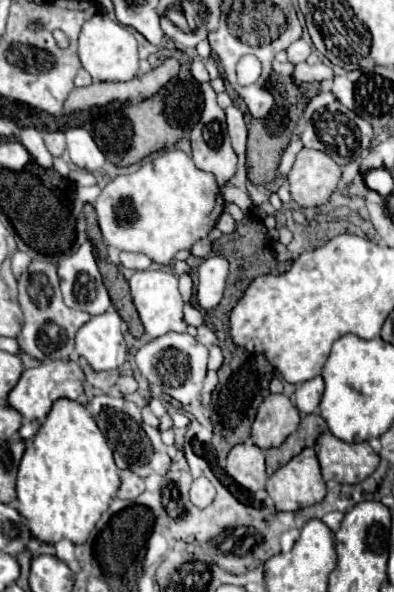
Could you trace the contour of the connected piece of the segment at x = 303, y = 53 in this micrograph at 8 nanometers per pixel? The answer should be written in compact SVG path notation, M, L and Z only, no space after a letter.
M297 40L293 42L289 48L287 48L287 56L289 56L289 62L291 64L299 64L299 62L305 62L307 56L311 52L311 46L305 42L305 40Z

